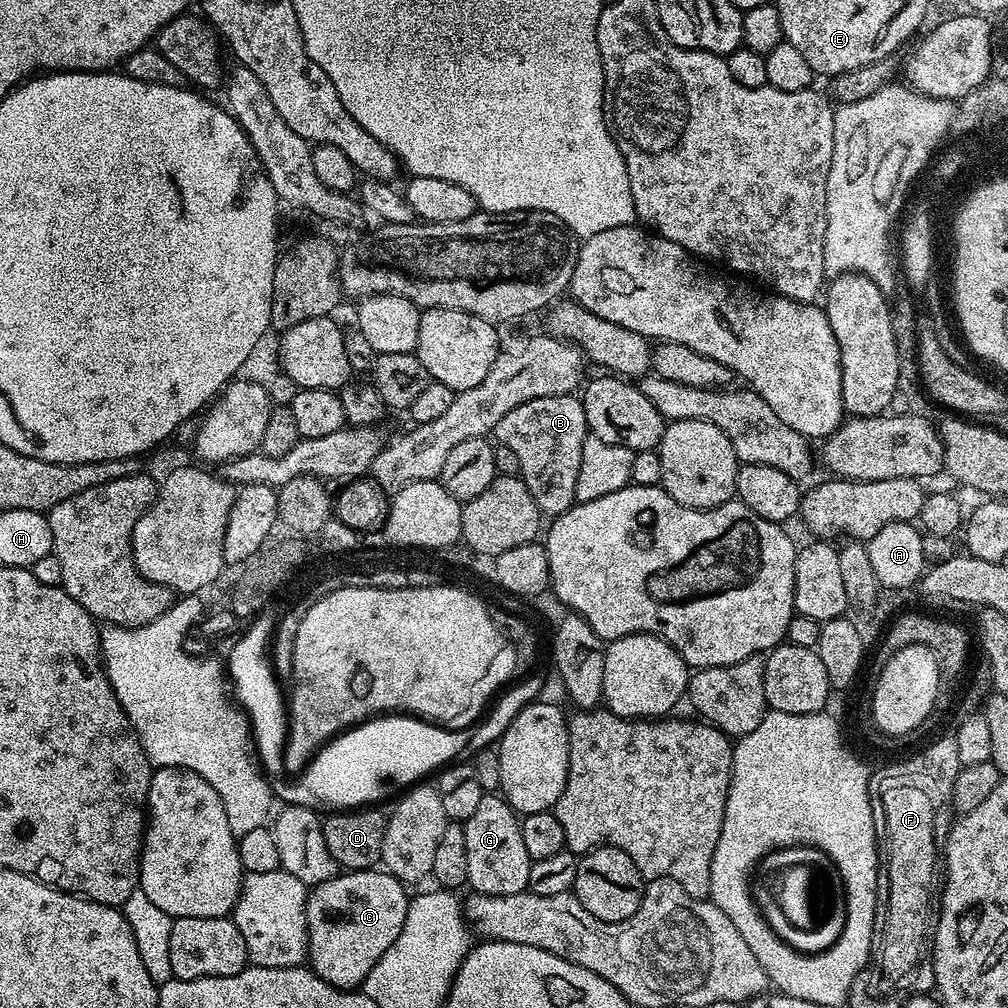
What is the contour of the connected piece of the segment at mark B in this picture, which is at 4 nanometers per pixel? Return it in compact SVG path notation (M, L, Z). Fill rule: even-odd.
M576 394L543 396L522 402L522 406L514 406L514 410L498 422L494 433L499 443L514 450L520 467L519 477L526 490L530 490L540 513L548 518L566 514L566 510L577 503L578 466L582 466L582 446L588 435L584 401Z

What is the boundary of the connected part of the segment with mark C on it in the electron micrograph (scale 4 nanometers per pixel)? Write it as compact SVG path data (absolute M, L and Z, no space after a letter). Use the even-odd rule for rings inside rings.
M348 870L343 874L337 874L333 880L315 885L309 891L308 901L306 902L306 926L308 927L308 955L306 960L316 976L322 978L328 984L333 984L335 988L359 989L364 983L366 974L370 974L370 970L374 970L374 962L378 958L382 958L382 954L386 954L386 950L390 950L390 946L394 946L394 938L398 938L398 934L402 934L402 926L406 922L406 910L410 899L409 893L406 894L404 891L406 891L405 885L395 876L390 875L387 870Z

